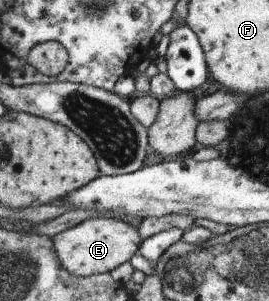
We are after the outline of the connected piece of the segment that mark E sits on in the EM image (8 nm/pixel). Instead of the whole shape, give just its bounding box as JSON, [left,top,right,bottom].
[52,216,142,277]

